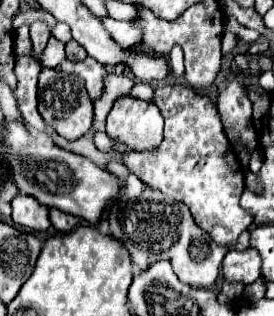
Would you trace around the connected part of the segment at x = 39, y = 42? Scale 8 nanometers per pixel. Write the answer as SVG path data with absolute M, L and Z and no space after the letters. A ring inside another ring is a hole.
M36 21L30 25L30 37L32 37L32 43L34 43L34 57L40 59L40 53L44 51L48 39L50 39L50 29L46 23L42 21Z

